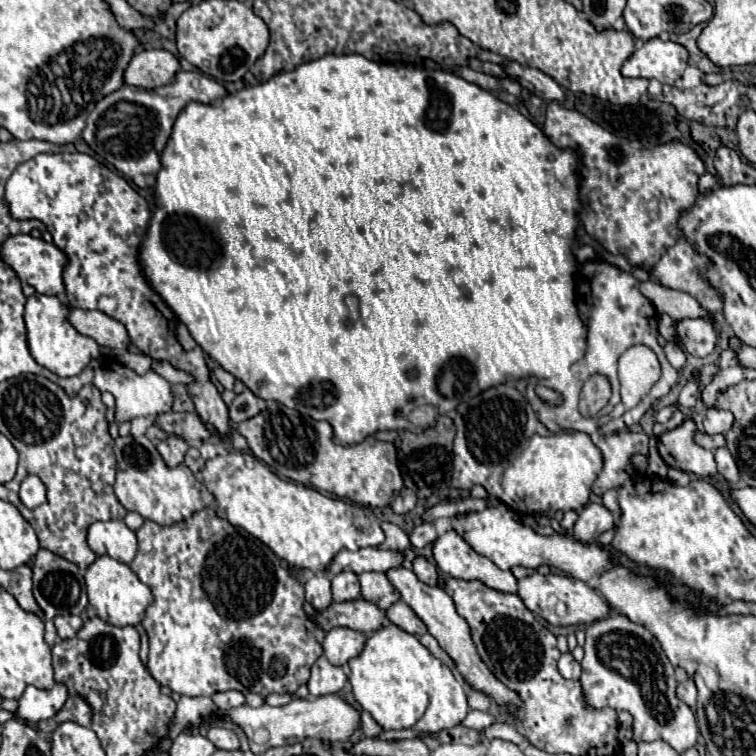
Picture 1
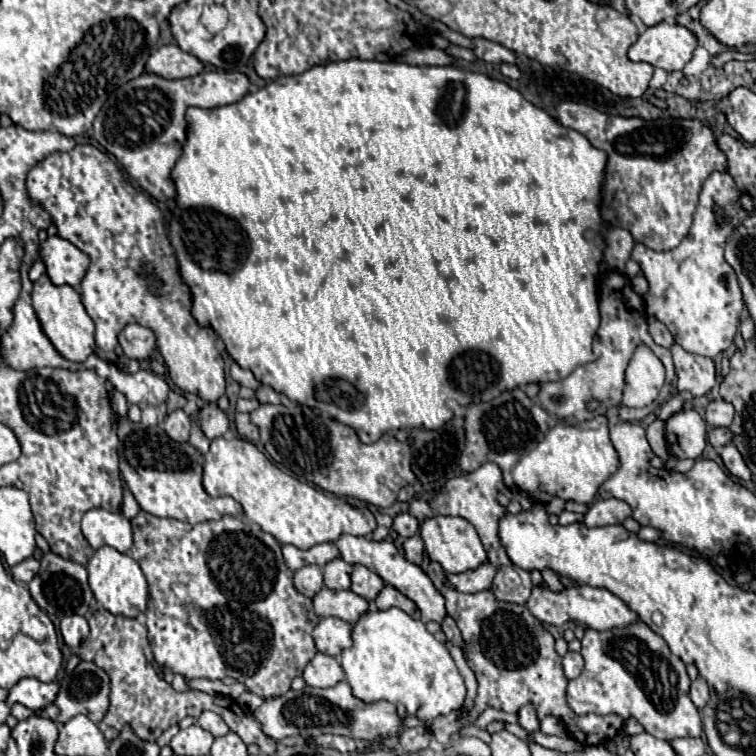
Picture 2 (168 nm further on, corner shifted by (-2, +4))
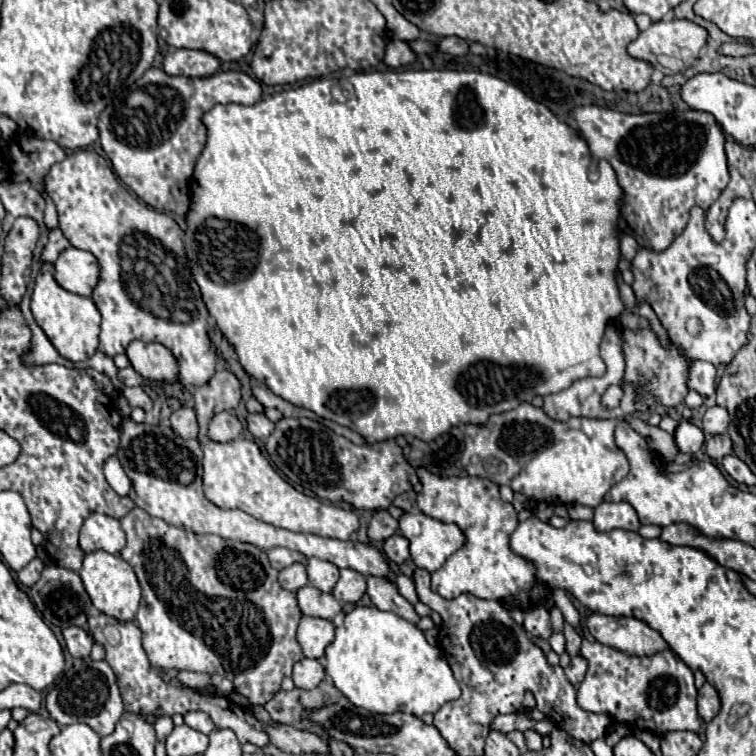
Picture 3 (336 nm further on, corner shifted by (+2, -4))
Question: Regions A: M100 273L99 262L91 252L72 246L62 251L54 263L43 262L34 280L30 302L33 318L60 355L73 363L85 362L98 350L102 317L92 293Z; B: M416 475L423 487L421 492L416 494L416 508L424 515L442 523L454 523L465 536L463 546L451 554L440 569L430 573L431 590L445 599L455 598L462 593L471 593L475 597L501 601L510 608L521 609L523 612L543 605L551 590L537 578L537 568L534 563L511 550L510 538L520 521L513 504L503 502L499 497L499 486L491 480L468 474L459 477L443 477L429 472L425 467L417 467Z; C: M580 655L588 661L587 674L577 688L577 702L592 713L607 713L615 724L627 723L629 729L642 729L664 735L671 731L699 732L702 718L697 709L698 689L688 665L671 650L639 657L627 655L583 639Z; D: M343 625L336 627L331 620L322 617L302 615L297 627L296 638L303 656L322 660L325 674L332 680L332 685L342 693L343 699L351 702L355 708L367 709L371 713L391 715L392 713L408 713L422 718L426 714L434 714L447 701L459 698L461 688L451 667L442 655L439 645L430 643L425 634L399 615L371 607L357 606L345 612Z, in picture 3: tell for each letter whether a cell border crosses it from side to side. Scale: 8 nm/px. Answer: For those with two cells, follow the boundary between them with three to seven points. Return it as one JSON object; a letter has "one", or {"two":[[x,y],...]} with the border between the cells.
{"A":{"two":[[54,263],[54,278],[64,288],[91,298]]},"B":"one","C":"one","D":{"two":[[335,628],[332,640],[323,650],[322,660]]}}

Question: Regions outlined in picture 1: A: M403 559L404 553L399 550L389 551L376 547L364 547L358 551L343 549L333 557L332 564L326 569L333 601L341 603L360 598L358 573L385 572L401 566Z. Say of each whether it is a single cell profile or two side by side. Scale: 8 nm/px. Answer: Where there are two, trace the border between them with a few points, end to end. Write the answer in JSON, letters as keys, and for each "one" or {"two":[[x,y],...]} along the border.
{"A":{"two":[[357,574],[349,570],[340,570],[330,577]]}}

